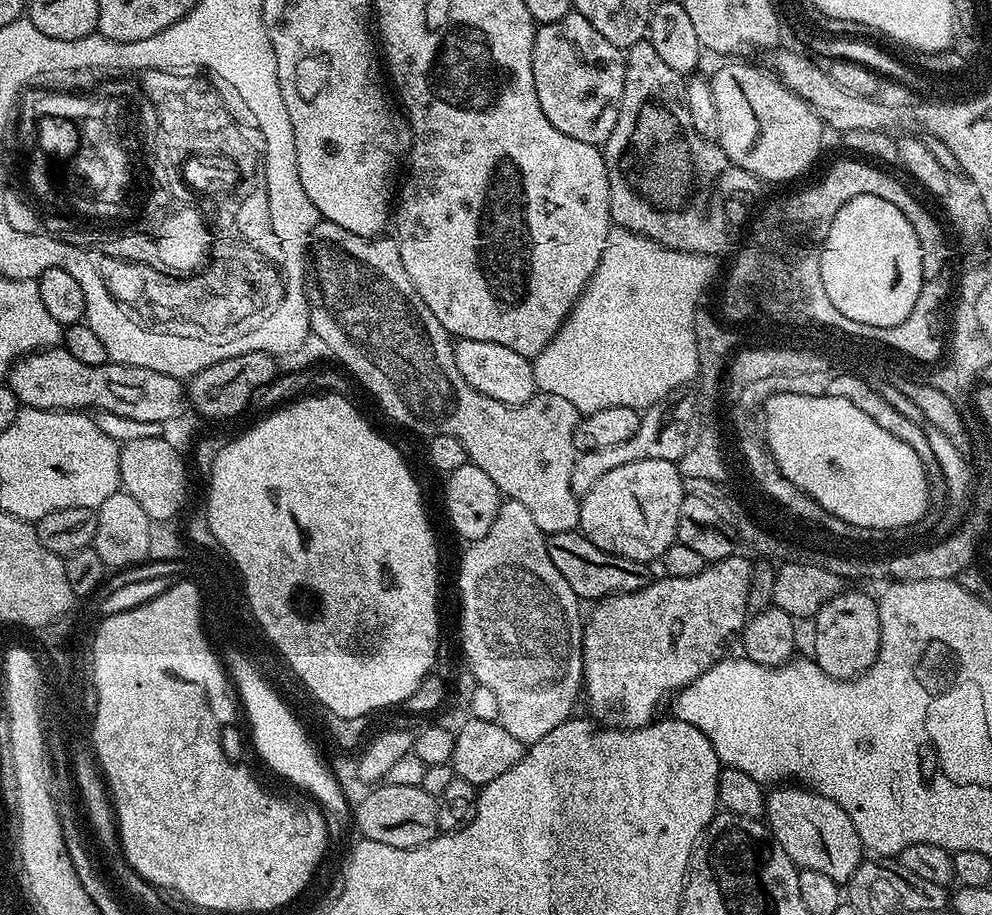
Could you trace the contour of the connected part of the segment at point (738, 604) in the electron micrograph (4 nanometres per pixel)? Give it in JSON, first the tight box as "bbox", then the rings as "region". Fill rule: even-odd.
{"bbox":[582,554,752,730],"region":[[[733,554],[724,560],[709,563],[698,574],[690,574],[690,578],[674,578],[664,576],[660,580],[653,579],[645,586],[633,592],[619,592],[616,596],[606,596],[595,605],[592,613],[587,613],[584,625],[584,682],[582,685],[583,695],[588,695],[588,704],[600,715],[599,723],[604,726],[611,726],[616,730],[635,730],[653,723],[657,719],[656,707],[664,699],[675,697],[676,693],[681,692],[690,682],[694,682],[710,666],[714,666],[725,655],[724,647],[732,639],[739,637],[743,633],[744,625],[750,615],[747,606],[747,595],[750,593],[750,578],[752,577],[751,559],[747,560],[744,556]]]}

